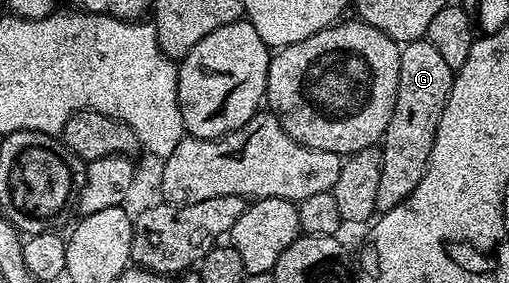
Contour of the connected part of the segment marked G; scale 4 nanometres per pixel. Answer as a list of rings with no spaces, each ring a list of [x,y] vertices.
[[[425,40],[405,43],[401,47],[400,80],[396,92],[396,108],[392,108],[392,120],[388,120],[386,135],[382,137],[380,149],[382,151],[382,167],[380,168],[380,188],[376,191],[376,211],[387,214],[396,204],[400,204],[424,180],[424,172],[428,168],[428,160],[432,156],[432,144],[436,140],[436,132],[440,124],[440,116],[444,112],[444,104],[450,95],[454,83],[455,71],[448,68],[448,64],[440,57],[440,52],[432,48],[432,44]]]

